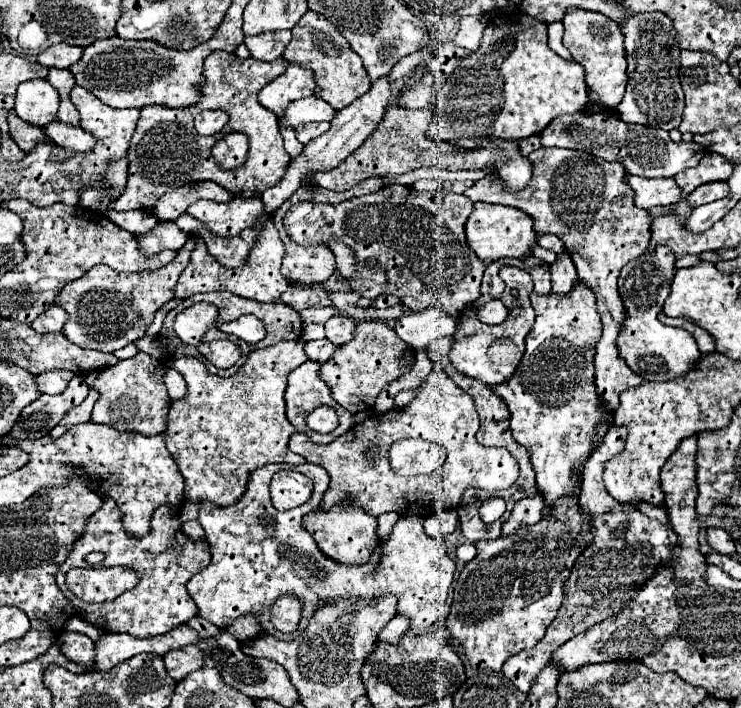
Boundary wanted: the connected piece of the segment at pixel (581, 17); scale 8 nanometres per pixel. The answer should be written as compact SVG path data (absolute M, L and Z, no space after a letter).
M568 9L562 23L564 23L564 47L586 69L586 83L590 91L598 95L600 103L614 109L624 97L624 87L628 79L626 61L624 61L624 39L616 21L612 21L610 17L604 17L602 13Z

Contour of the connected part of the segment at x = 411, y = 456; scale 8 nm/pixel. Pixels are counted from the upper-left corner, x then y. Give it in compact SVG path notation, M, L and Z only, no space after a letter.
M402 439L390 447L390 465L400 475L434 473L444 461L444 447L424 439Z

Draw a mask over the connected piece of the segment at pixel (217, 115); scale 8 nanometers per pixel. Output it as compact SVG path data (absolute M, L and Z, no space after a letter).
M202 111L194 119L194 127L200 135L216 135L228 123L226 111Z

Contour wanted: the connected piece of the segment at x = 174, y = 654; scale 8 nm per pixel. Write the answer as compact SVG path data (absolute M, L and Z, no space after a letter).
M196 643L172 649L164 655L164 665L176 683L182 681L188 673L202 669L204 661L206 661L206 651Z

